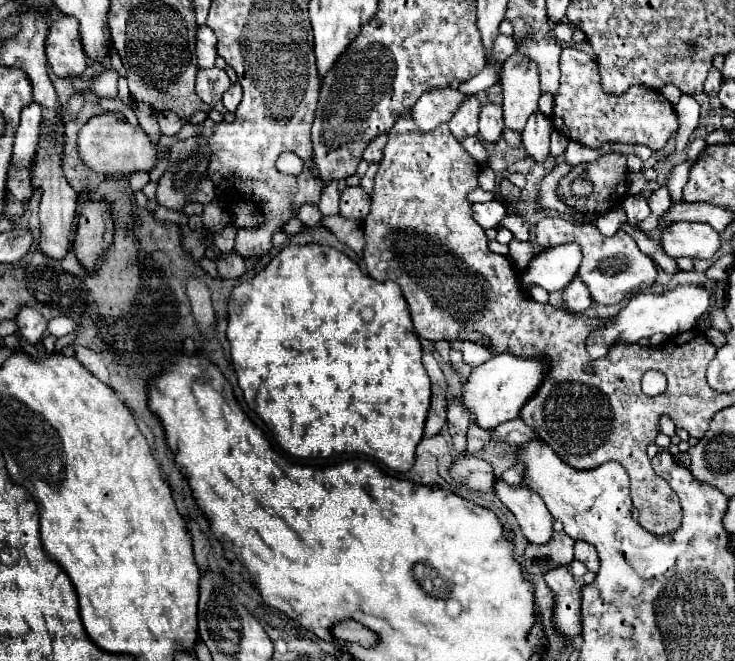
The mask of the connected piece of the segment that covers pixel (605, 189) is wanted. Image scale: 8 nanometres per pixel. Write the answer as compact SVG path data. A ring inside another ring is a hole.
M608 152L608 154L600 156L600 158L594 160L594 162L574 166L574 170L560 180L556 194L558 194L558 198L560 198L562 202L566 202L568 206L572 206L572 208L576 208L576 210L580 210L580 212L584 212L584 214L598 216L600 212L610 210L610 208L616 206L616 202L618 202L618 200L616 200L616 190L618 190L618 186L620 186L620 202L622 202L622 198L626 196L626 172L628 172L626 156L624 156L624 154L618 154L618 152ZM576 178L586 178L586 180L592 182L592 192L590 192L588 196L574 196L574 194L572 194L572 188L570 188L570 186L572 186L572 182L574 182Z

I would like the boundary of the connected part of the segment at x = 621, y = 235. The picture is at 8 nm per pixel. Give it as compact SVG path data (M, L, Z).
M546 216L536 226L536 240L542 248L552 248L566 242L576 242L582 248L582 264L578 276L586 282L592 300L598 304L620 304L630 294L646 292L656 280L656 264L644 252L638 250L636 242L624 230L618 230L614 236L604 236L592 224L574 224L558 216Z

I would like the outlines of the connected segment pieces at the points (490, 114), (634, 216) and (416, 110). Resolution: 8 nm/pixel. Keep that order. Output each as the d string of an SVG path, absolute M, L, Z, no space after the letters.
M486 104L480 112L480 138L488 144L498 144L504 129L502 106Z
M628 195L623 201L623 209L626 212L629 224L633 228L638 227L638 222L644 220L650 214L650 206L644 196Z
M432 88L412 106L412 116L418 128L432 130L442 122L448 122L458 106L466 100L466 94L454 88Z

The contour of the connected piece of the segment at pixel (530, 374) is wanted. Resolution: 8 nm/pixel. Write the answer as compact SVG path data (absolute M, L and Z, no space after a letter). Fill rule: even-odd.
M510 352L496 354L488 362L472 368L470 378L464 384L464 408L474 416L476 424L484 430L496 428L506 420L514 420L520 416L522 406L538 392L552 364L548 358L522 358Z

